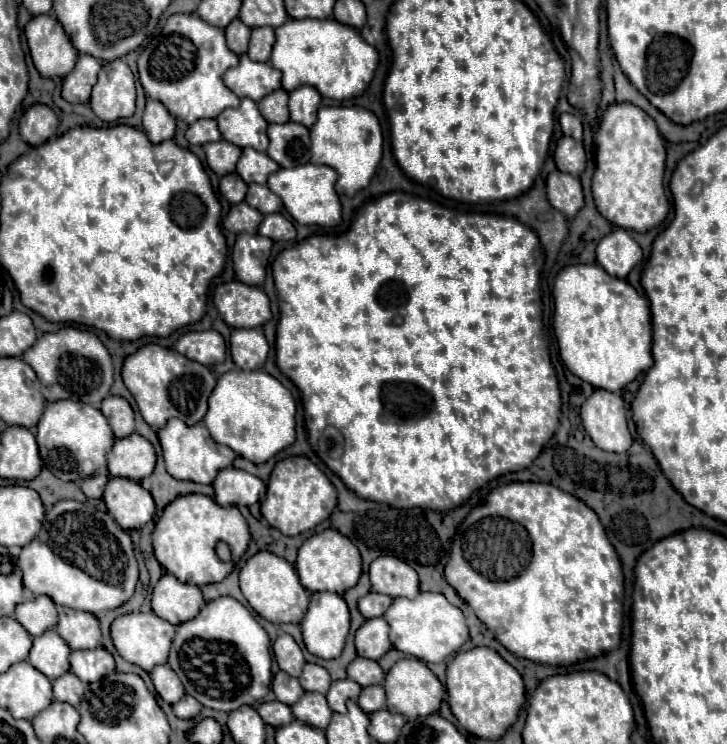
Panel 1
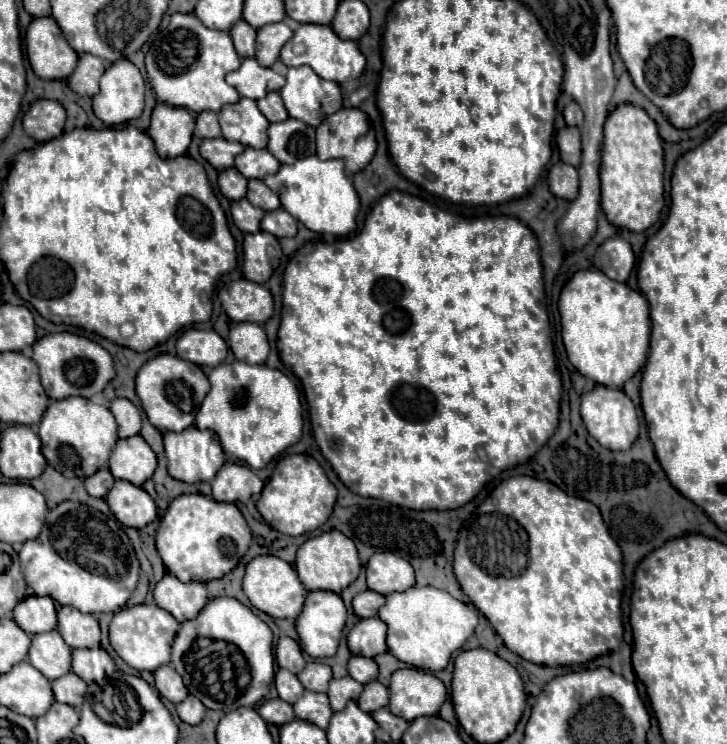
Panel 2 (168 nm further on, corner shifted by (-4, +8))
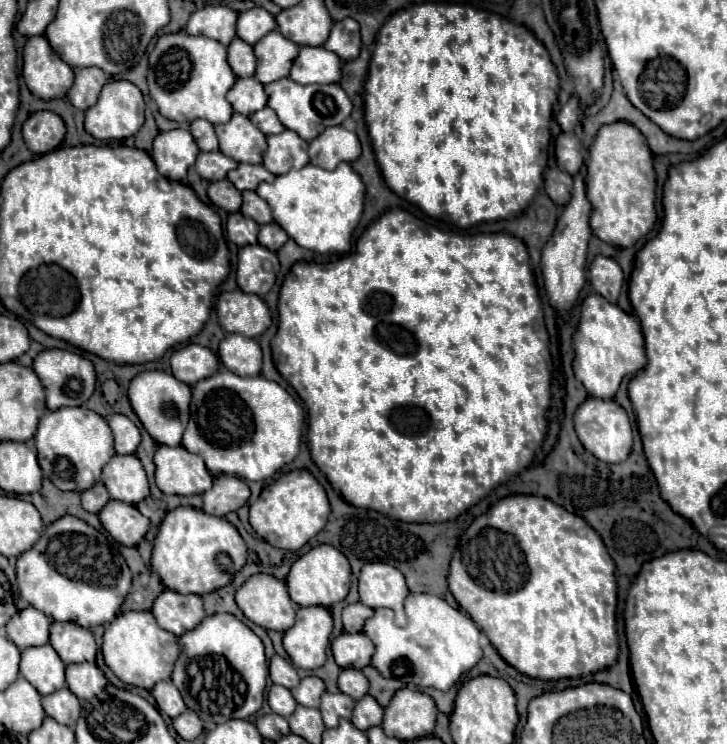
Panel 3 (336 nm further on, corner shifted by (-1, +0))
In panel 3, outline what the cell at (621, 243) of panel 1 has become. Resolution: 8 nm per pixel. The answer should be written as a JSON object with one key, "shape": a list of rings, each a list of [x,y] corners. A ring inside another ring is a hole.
{"shape":[[[608,256],[594,258],[590,266],[590,284],[594,292],[606,296],[606,300],[614,304],[618,300],[622,282],[624,282],[624,272],[614,258],[608,258]]]}

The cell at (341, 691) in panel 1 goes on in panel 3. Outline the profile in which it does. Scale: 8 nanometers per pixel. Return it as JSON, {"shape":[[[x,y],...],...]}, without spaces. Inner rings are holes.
{"shape":[[[326,692],[322,696],[320,712],[322,712],[324,724],[328,728],[338,726],[338,720],[340,718],[350,718],[352,716],[352,710],[354,710],[354,700],[348,694],[344,694],[344,692],[336,692],[336,694]]]}

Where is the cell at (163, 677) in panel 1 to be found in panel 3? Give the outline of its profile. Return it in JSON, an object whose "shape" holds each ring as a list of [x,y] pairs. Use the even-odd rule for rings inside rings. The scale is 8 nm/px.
{"shape":[[[170,680],[158,682],[150,692],[156,698],[158,710],[164,712],[164,714],[168,714],[170,718],[176,718],[178,714],[182,714],[186,710],[182,694],[178,692],[178,688],[174,688],[174,684]]]}

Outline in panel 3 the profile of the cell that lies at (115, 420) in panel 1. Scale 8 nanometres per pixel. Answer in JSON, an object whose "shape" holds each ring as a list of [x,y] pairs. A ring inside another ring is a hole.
{"shape":[[[114,414],[108,420],[108,426],[114,434],[114,448],[118,454],[134,454],[140,444],[138,426],[124,414]]]}

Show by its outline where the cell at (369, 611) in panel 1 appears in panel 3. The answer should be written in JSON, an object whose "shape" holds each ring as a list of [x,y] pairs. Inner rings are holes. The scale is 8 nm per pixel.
{"shape":[[[362,602],[356,604],[348,604],[342,612],[342,622],[344,622],[344,630],[346,632],[362,632],[364,622],[368,618],[372,618],[374,610]]]}

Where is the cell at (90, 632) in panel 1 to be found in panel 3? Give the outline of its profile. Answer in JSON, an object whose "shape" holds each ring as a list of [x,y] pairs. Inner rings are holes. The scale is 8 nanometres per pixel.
{"shape":[[[52,622],[50,644],[64,660],[64,664],[96,660],[96,642],[92,632],[78,626],[76,622]]]}

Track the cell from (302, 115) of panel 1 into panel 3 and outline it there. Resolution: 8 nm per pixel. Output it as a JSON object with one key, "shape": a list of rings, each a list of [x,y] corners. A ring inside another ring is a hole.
{"shape":[[[280,78],[272,84],[266,84],[264,88],[266,88],[266,94],[268,94],[268,106],[278,112],[278,118],[282,120],[282,124],[288,130],[298,132],[308,142],[314,136],[320,136],[328,126],[342,124],[352,112],[352,102],[338,84],[302,86],[302,84],[296,84],[294,80],[290,80],[290,78]]]}

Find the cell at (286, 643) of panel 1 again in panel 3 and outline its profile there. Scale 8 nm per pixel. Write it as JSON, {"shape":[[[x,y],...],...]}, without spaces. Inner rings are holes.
{"shape":[[[274,654],[270,660],[270,678],[274,684],[282,684],[286,688],[296,688],[300,682],[300,676],[296,668],[282,656]]]}

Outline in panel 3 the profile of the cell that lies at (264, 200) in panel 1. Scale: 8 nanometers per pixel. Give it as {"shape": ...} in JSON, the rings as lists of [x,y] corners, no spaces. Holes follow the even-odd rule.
{"shape":[[[250,190],[242,192],[242,198],[244,198],[244,202],[242,202],[240,212],[244,216],[250,216],[258,224],[272,222],[272,210],[270,210],[270,206],[268,206],[266,200],[262,200],[256,192],[250,192]]]}

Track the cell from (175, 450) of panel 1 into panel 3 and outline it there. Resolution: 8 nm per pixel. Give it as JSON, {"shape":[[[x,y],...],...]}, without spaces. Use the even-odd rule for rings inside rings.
{"shape":[[[160,444],[154,456],[156,484],[164,494],[204,494],[212,488],[212,474],[208,472],[200,454],[188,452],[184,446]]]}

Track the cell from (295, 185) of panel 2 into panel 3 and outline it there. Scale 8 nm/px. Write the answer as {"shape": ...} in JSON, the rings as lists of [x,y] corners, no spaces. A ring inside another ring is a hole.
{"shape":[[[342,162],[334,170],[324,170],[314,164],[306,164],[300,170],[290,170],[276,176],[272,184],[262,182],[258,186],[262,196],[274,214],[274,222],[286,228],[302,248],[324,252],[348,252],[352,246],[352,232],[360,222],[364,208],[364,184],[350,164]]]}

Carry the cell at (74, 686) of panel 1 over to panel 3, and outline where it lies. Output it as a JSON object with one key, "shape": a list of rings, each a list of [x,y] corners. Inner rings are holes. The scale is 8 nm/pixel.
{"shape":[[[60,688],[58,692],[52,692],[42,698],[42,706],[48,716],[58,720],[60,724],[66,724],[70,728],[76,726],[76,720],[80,716],[80,702],[70,692],[70,688]]]}

